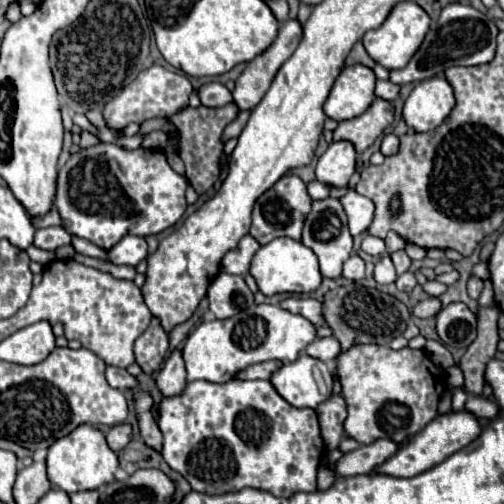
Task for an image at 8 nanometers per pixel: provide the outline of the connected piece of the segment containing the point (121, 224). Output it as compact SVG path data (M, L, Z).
M97 143L93 147L81 149L79 153L71 155L65 167L59 169L57 177L57 193L55 193L55 207L61 215L61 227L77 237L83 237L91 241L93 245L109 251L123 235L155 235L163 229L175 225L185 209L185 187L187 179L177 175L169 163L163 151L139 147L139 149L123 149L117 143Z

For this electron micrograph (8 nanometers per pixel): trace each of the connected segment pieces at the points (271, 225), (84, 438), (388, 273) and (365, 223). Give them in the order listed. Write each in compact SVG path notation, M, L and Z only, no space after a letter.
M285 175L275 183L267 193L263 193L253 209L253 225L251 225L251 235L261 243L267 245L275 237L291 237L299 239L301 229L303 229L303 219L311 211L311 199L307 193L305 183L297 175Z
M91 425L77 427L75 431L71 431L71 435L57 439L49 447L47 455L47 477L55 487L63 489L65 493L99 489L101 485L113 483L117 467L119 467L117 455L107 447L105 435Z
M385 253L385 255L375 263L375 281L381 283L381 285L387 285L387 283L393 283L395 279L397 279L397 275L395 275L393 261L391 261L391 257Z
M347 189L347 193L339 201L347 213L351 235L355 237L355 235L363 233L371 225L373 211L375 211L375 205L371 203L371 199L359 195L355 189Z

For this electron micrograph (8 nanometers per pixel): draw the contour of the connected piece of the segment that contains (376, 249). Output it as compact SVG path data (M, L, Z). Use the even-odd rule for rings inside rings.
M367 235L367 237L363 239L361 249L363 249L365 253L373 255L373 257L379 257L379 255L383 255L383 253L385 253L385 241L383 241L383 239L379 239L379 237Z

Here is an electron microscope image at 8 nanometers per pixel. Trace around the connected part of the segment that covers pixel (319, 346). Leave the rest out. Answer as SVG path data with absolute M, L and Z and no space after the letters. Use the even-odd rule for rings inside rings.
M325 337L325 339L315 339L313 343L309 343L305 347L305 353L309 357L315 357L315 359L321 359L321 361L333 361L335 355L341 351L341 345L335 337Z

